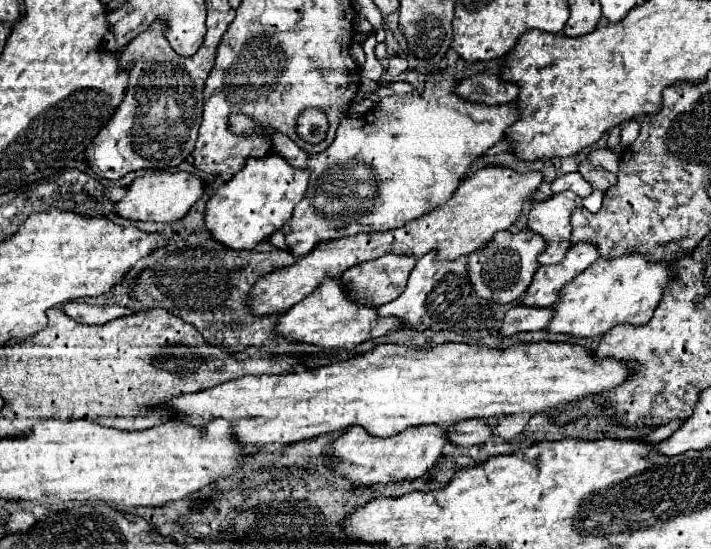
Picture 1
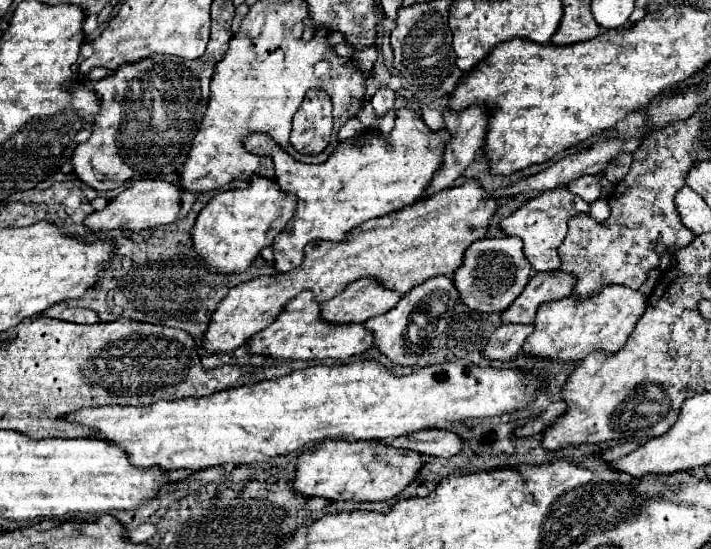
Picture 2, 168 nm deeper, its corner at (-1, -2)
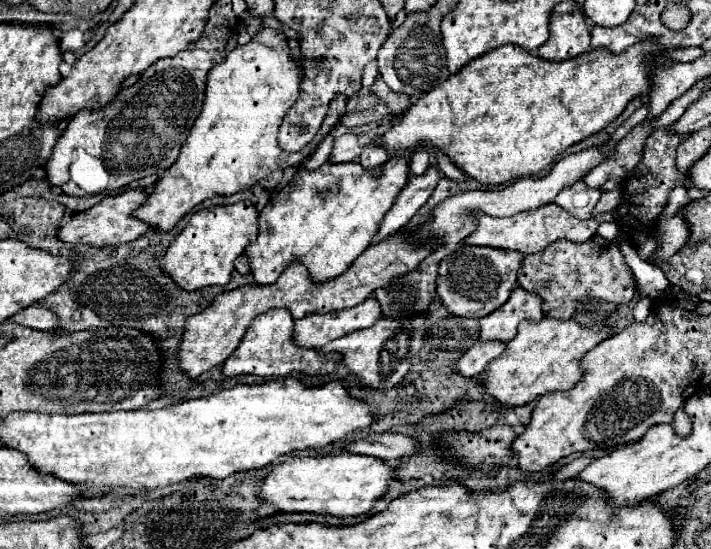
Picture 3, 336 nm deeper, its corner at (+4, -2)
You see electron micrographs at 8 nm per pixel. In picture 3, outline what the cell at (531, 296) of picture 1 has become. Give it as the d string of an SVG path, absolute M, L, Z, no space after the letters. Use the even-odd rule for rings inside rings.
M516 288L508 302L500 306L492 316L484 316L484 320L478 322L480 328L480 342L486 340L500 340L500 342L510 342L512 336L516 336L516 326L522 322L540 322L542 312L540 312L540 300L536 296L528 296L528 292L520 292Z

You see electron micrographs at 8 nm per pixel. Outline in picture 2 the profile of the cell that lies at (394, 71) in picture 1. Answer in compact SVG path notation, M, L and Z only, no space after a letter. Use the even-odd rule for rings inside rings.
M389 86L377 88L377 92L371 98L371 104L373 104L373 108L375 108L377 114L387 112L393 106L393 102L395 102L395 90L391 90Z

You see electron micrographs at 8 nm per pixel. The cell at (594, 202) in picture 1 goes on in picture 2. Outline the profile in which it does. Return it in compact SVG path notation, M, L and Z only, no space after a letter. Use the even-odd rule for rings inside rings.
M597 198L593 204L589 204L589 214L597 220L605 220L609 216L609 208L607 208L607 200L605 198Z

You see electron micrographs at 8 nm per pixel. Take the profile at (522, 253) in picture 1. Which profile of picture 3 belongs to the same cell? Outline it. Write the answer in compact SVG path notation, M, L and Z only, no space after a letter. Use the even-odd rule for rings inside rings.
M464 246L440 262L436 292L444 308L462 318L484 318L498 310L516 288L516 276L524 256L520 252L500 252L484 246Z

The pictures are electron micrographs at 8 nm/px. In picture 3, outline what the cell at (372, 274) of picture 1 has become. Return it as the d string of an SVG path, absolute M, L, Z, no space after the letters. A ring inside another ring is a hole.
M376 298L364 300L354 308L328 314L312 314L294 322L292 340L298 348L322 348L330 340L342 338L350 332L370 328L380 318L380 304Z

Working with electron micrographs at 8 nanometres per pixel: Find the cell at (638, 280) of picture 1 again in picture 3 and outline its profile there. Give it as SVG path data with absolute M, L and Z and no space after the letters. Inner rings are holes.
M542 318L540 324L520 324L518 334L508 342L506 350L490 362L484 376L480 378L480 384L484 386L484 398L504 406L524 406L544 394L574 388L582 376L582 356L610 334L610 326L594 326L588 330L576 320L562 322Z

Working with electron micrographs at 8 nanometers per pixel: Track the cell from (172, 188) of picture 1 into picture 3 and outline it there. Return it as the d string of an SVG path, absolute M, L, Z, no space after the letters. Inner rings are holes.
M134 188L134 190L124 190L116 196L110 196L110 198L104 198L102 202L98 202L96 206L88 208L86 212L78 212L74 214L66 226L60 226L58 230L58 238L62 242L72 242L72 244L88 244L88 246L94 246L94 248L104 248L104 246L112 246L112 244L122 244L122 242L132 242L140 236L144 236L148 232L148 226L136 218L132 218L132 212L144 204L146 200L146 194L140 190L140 188Z

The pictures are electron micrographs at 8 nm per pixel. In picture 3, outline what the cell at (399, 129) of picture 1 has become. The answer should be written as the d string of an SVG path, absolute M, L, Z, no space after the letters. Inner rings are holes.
M392 158L384 166L384 174L380 178L372 178L360 164L322 164L318 170L298 170L298 178L294 178L286 188L278 190L272 200L264 206L258 218L258 238L248 244L246 254L250 258L250 272L254 276L254 284L268 286L278 280L282 270L294 262L300 262L310 272L314 282L328 282L334 276L340 276L348 270L348 266L368 248L368 242L376 234L376 228L384 214L394 204L396 196L408 182L408 164L404 158Z

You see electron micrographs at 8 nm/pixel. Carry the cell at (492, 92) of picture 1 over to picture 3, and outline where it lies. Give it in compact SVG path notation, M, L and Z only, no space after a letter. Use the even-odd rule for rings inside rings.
M430 166L424 176L418 176L418 178L408 180L408 184L402 188L402 192L396 198L396 202L392 204L392 208L382 218L382 222L378 226L378 232L370 240L370 246L382 242L392 232L400 230L426 204L426 200L434 192L438 180L440 180L438 178L438 170L434 166Z

